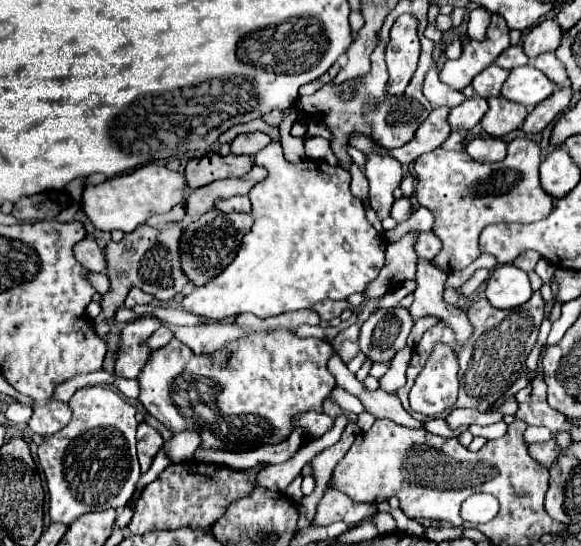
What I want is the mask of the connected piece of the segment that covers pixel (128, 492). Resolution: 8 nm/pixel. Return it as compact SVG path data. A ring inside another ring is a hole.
M88 386L76 390L76 394L70 398L72 408L72 420L66 428L56 432L54 436L44 438L44 442L38 446L38 462L46 474L46 484L50 492L50 522L62 522L70 524L78 516L96 512L96 510L108 510L108 508L124 508L128 500L132 498L132 492L140 478L140 466L136 458L136 406L132 402L126 402L120 394L110 390L108 386Z

